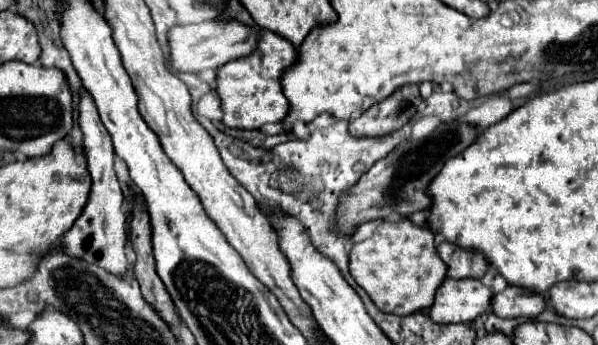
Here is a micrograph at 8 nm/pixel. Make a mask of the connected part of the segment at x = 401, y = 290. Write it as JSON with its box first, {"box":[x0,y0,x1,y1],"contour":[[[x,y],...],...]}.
{"box":[350,219,444,315],"contour":[[[408,219],[382,221],[372,237],[356,243],[350,251],[350,275],[384,313],[410,315],[432,305],[438,285],[444,281],[444,263],[436,255],[434,233],[416,227]]]}

